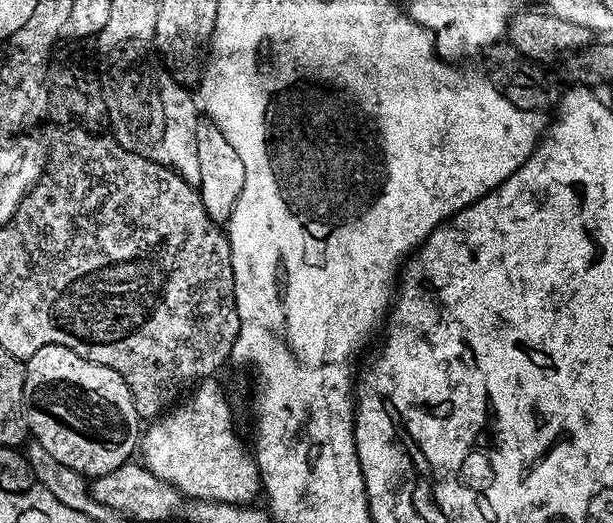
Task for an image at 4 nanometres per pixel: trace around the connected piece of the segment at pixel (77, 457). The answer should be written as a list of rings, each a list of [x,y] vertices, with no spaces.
[[[51,343],[44,345],[44,349],[36,349],[25,365],[22,408],[26,410],[26,426],[33,442],[44,445],[60,465],[68,465],[68,469],[76,469],[76,473],[87,477],[112,473],[120,465],[131,462],[133,455],[130,454],[133,451],[135,454],[140,443],[140,420],[128,385],[116,369],[96,365],[72,353],[72,349],[64,349],[64,345]]]

